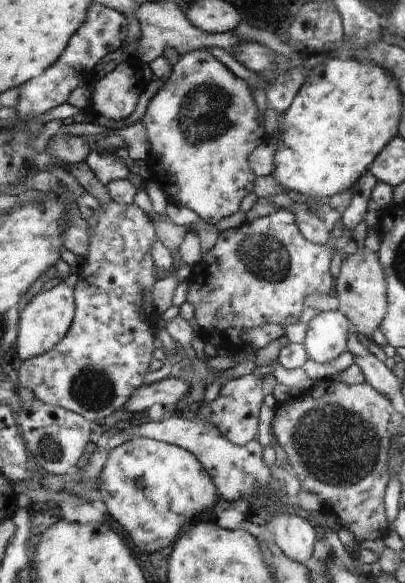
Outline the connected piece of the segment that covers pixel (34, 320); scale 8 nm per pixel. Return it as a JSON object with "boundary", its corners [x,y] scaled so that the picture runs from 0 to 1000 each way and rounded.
{"boundary":[[[146,484],[106,496],[54,537],[49,580],[42,592],[57,623],[67,616],[128,602],[146,588],[158,587],[188,552],[190,530],[190,491],[178,492]]]}

